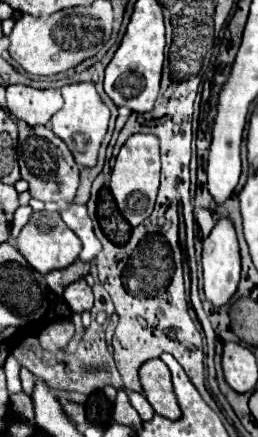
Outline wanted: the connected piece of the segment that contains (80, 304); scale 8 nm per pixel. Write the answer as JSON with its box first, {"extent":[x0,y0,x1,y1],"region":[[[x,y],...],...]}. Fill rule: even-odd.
{"extent":[64,281,92,313],"region":[[[76,281],[74,285],[68,285],[64,289],[64,299],[70,305],[70,309],[74,313],[82,313],[82,311],[90,311],[92,309],[92,289],[86,285],[86,281]]]}

